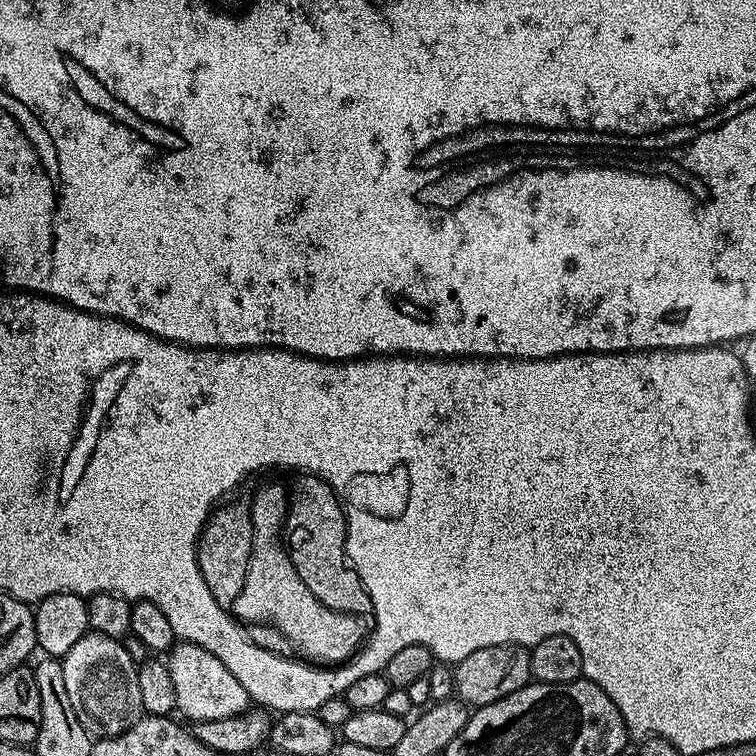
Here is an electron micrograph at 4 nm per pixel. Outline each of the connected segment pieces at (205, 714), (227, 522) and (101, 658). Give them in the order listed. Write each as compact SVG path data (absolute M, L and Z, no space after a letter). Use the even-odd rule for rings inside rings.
M179 641L169 649L166 665L175 694L175 709L194 723L236 716L249 707L250 699L238 678L230 674L226 666L204 647Z
M247 503L221 505L209 515L197 539L196 561L203 581L219 605L231 607L241 593L252 548L253 520L251 507Z
M89 630L82 638L78 638L78 642L74 642L74 646L70 646L70 650L62 658L62 663L66 694L70 694L70 706L74 706L74 714L78 714L78 722L82 722L82 726L93 737L116 736L126 731L141 717L143 704L136 685L137 665L126 654L120 640Z

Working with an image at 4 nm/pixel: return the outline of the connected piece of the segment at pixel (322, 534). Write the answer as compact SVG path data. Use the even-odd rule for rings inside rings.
M304 474L299 478L300 489L294 492L286 521L286 547L294 562L294 570L298 570L298 578L306 582L310 594L314 594L322 606L330 606L330 610L351 616L367 617L372 612L370 594L362 586L356 569L346 566L346 509L336 491L320 477Z

